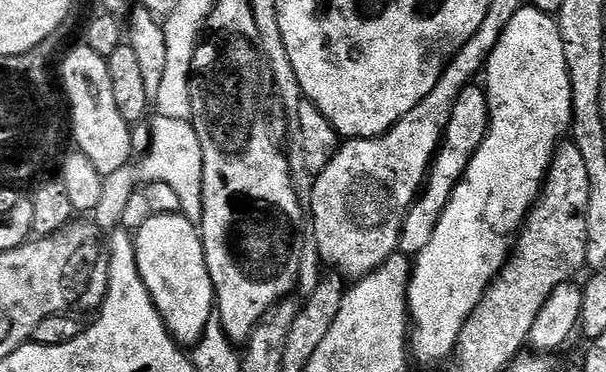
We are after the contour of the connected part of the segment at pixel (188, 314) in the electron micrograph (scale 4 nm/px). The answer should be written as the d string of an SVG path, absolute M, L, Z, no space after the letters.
M183 214L153 215L135 233L137 264L147 285L147 293L161 314L170 335L178 344L195 345L201 340L205 326L211 321L215 309L215 296L211 273L207 269L205 250L201 244L198 224Z

